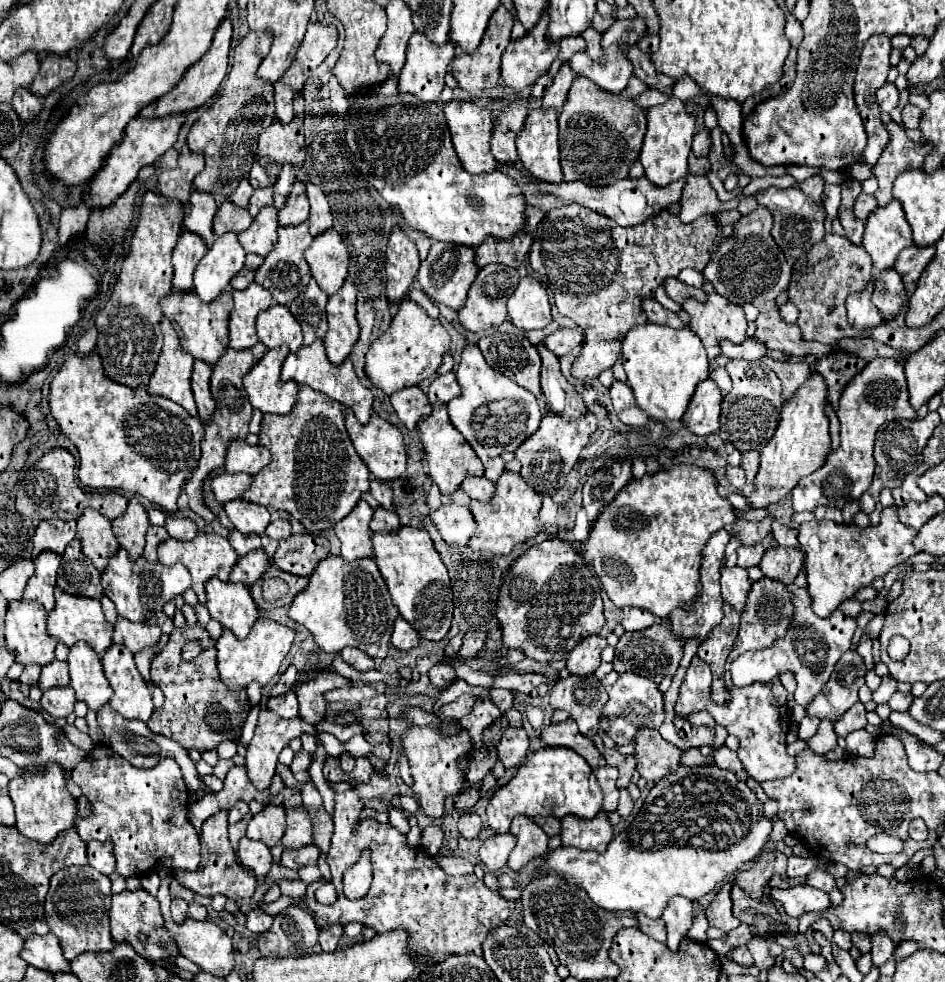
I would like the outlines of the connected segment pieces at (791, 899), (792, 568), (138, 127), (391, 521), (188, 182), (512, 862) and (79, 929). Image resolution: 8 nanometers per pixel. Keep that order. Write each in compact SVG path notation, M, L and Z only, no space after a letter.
M795 886L787 890L771 888L771 896L779 900L785 912L793 918L801 918L805 912L821 912L831 904L827 892L811 886Z
M781 546L767 550L759 564L759 568L767 578L783 582L785 586L793 584L801 566L803 566L803 554L799 550L781 548Z
M173 114L173 116L165 116L165 118L135 118L135 120L131 120L129 126L127 126L123 142L117 148L111 150L111 154L105 158L101 170L91 178L91 182L89 182L91 192L85 196L85 202L93 204L93 208L101 208L101 206L109 206L117 196L121 196L129 188L129 184L137 180L137 174L143 166L155 164L155 160L163 152L173 148L185 118L187 118L187 114Z
M377 508L371 520L371 530L373 532L397 532L399 528L399 518L395 512L385 510L385 508Z
M187 150L183 154L179 154L177 168L163 170L159 174L159 194L165 198L177 198L183 206L187 206L193 178L205 166L205 160L201 160L201 158L203 158L201 154L191 154Z
M517 816L513 820L509 832L517 838L517 844L507 862L507 866L513 872L519 872L529 862L533 862L545 854L549 838L545 832L541 832L541 828L533 820L529 820L525 816Z
M71 866L51 878L51 888L45 900L45 920L51 932L59 938L63 956L71 962L83 952L109 952L115 942L109 934L111 882L105 874L87 866Z

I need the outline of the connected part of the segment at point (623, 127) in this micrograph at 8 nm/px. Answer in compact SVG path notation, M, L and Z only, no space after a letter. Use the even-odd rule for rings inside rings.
M577 76L569 90L565 108L559 114L563 180L585 180L585 184L605 186L627 178L633 162L641 152L645 128L645 110L639 108L629 96L605 92L589 78Z

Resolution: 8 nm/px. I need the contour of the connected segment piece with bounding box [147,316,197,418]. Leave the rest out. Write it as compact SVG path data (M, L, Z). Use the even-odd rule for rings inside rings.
M165 316L161 318L161 332L165 336L165 344L155 374L147 386L147 392L181 404L193 418L197 418L195 398L191 392L193 358L189 358L189 354L183 352L177 332L173 330L171 322L165 320Z

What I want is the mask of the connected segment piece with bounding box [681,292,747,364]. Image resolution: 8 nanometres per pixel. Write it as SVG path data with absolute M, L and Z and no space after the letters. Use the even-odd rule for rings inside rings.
M709 294L707 302L687 298L681 306L689 314L689 328L701 338L709 362L721 356L721 340L741 344L747 332L747 320L741 306L733 306L725 296Z

